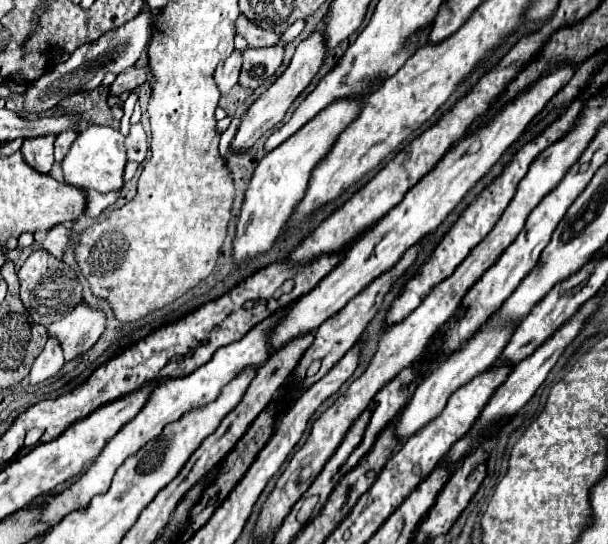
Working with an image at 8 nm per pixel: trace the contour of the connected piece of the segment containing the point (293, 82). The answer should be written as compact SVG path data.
M316 29L306 41L302 41L298 45L298 49L296 49L290 65L286 67L286 71L250 105L250 109L242 117L242 121L238 125L238 131L234 135L234 141L230 145L234 153L246 153L268 129L272 129L276 123L280 123L284 119L284 115L286 115L288 107L292 105L292 101L310 85L310 81L314 79L314 75L322 67L324 57L326 57L326 51L324 51L324 33L320 29Z

